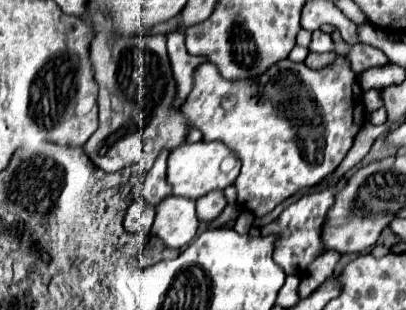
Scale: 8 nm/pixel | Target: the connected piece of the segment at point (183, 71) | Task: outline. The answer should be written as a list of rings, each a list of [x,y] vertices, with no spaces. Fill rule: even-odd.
[[[170,33],[168,35],[168,57],[170,57],[170,67],[172,75],[176,81],[176,97],[172,107],[180,107],[190,93],[190,71],[198,65],[204,63],[206,57],[202,55],[188,55],[186,51],[186,37],[184,33]]]

